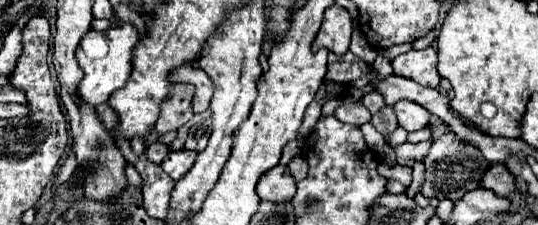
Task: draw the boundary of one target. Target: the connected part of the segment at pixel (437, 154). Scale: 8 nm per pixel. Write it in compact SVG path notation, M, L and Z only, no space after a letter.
M446 132L438 140L434 140L428 156L424 158L424 164L426 164L426 182L422 186L422 194L426 198L432 196L436 196L438 200L450 198L454 202L462 198L466 192L478 188L486 170L490 168L490 162L482 156L482 152L476 146L460 140L454 132Z

